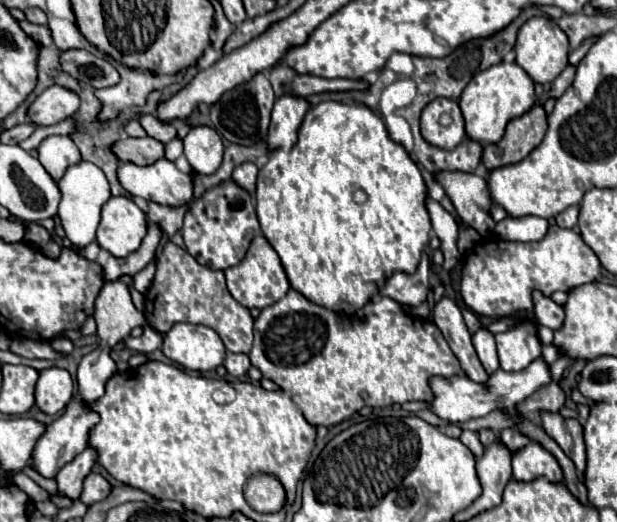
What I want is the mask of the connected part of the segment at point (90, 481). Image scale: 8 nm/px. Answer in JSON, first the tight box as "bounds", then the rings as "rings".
{"bounds":[81,473,111,505],"rings":[[[89,473],[83,481],[83,493],[81,493],[81,501],[85,505],[91,505],[95,501],[101,501],[109,495],[111,485],[99,475],[99,473]]]}

